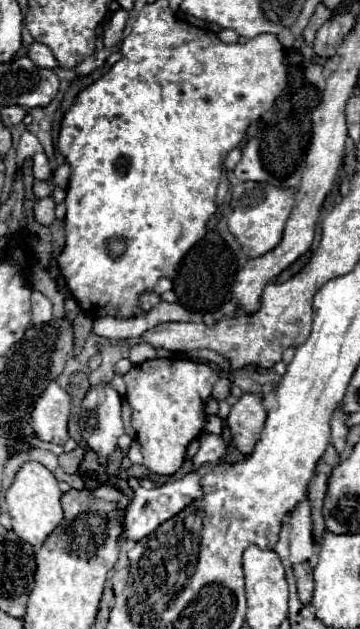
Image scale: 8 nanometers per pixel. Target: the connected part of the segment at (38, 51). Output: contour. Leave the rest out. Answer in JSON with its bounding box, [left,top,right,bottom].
[28,42,58,68]

